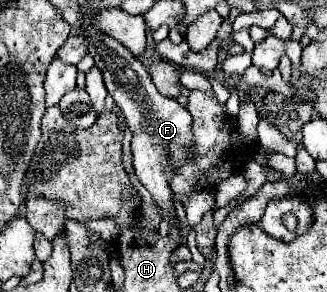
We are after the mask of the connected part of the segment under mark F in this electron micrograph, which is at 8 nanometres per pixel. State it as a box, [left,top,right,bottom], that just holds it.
[73,23,195,231]

